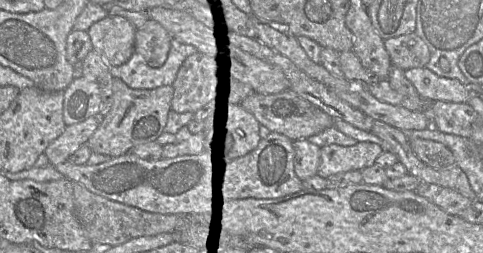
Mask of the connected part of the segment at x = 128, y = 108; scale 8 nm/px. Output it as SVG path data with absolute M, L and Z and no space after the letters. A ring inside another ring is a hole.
M112 78L111 108L101 117L99 126L86 144L92 152L115 158L131 152L138 145L156 141L164 132L174 89L172 85L154 89L132 89L123 80Z

